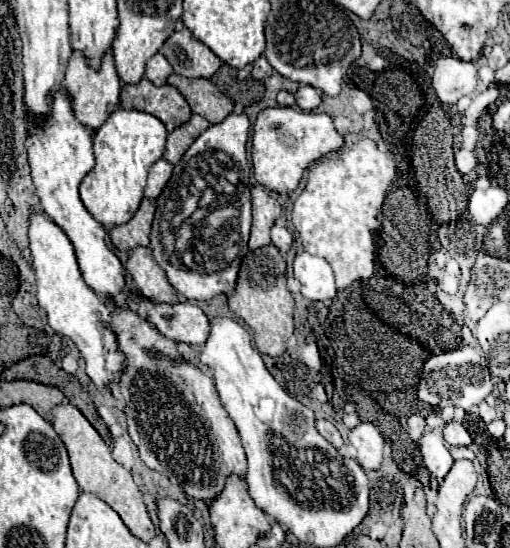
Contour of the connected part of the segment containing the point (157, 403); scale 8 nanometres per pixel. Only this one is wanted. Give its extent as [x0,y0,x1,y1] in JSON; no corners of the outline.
[103,297,247,501]

